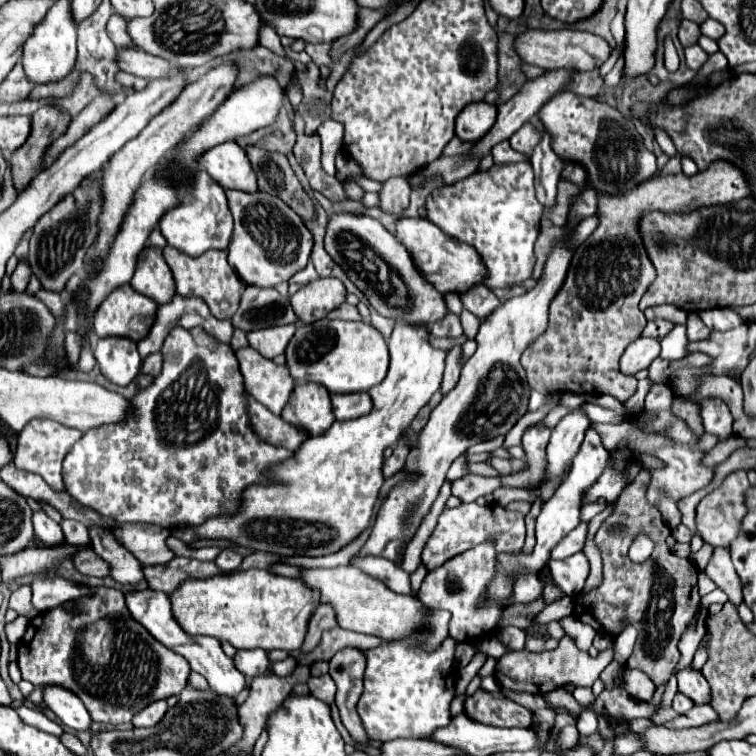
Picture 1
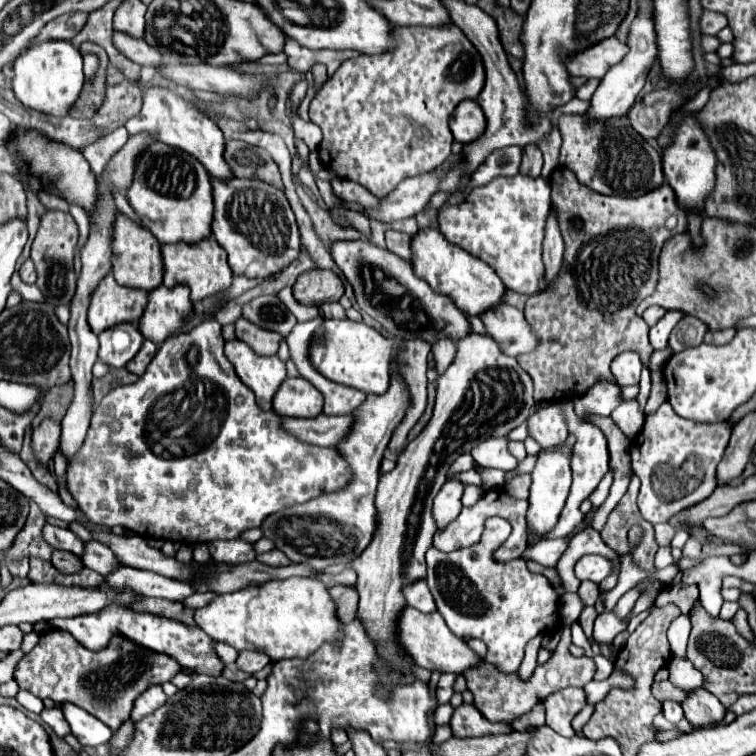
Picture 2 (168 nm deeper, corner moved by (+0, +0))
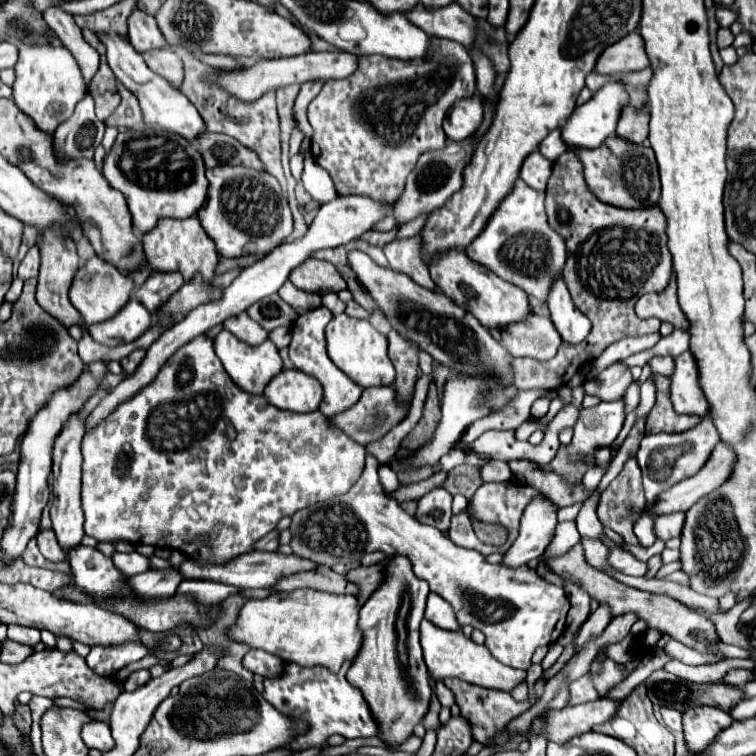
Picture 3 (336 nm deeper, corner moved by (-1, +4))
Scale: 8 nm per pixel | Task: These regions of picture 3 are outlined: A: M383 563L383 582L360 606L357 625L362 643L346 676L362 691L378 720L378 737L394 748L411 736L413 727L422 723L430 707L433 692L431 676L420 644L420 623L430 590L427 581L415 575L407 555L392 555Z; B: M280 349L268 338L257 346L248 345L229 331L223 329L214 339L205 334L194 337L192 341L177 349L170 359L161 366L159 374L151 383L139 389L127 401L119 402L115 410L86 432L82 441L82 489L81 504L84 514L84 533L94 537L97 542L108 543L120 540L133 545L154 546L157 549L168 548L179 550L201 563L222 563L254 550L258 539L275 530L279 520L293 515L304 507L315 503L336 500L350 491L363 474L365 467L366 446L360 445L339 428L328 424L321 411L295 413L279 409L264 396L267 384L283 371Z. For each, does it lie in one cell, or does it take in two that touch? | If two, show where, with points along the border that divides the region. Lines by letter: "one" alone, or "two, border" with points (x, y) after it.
A: one
B: two, border (214, 339), (214, 352), (228, 376), (248, 393), (263, 394)

